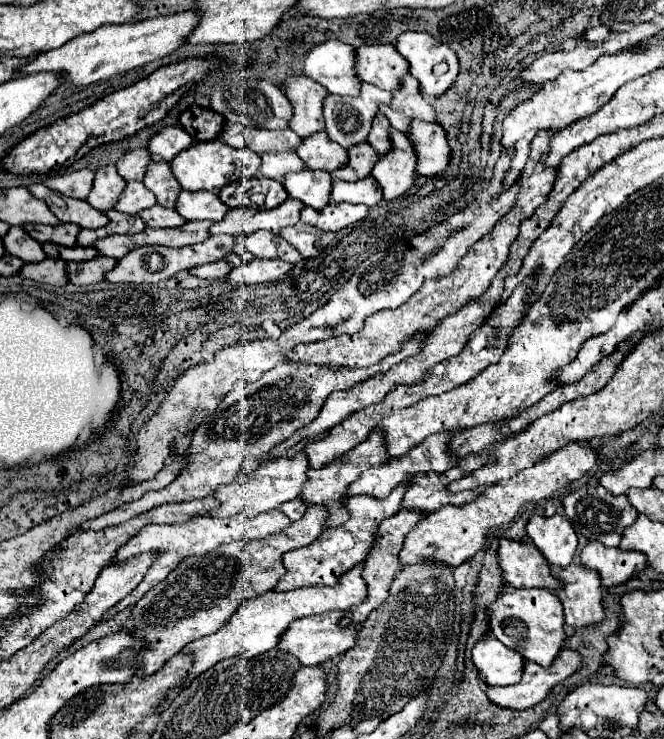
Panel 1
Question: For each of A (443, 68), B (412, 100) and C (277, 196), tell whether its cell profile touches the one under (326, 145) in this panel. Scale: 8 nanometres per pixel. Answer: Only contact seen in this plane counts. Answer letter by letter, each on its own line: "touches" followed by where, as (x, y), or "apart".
A: apart
B: apart
C: apart

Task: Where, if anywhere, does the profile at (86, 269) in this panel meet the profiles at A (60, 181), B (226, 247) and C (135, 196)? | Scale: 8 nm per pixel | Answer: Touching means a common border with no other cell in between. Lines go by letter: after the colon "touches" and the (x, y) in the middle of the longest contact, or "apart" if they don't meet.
A: apart
B: touches (111, 270)
C: apart

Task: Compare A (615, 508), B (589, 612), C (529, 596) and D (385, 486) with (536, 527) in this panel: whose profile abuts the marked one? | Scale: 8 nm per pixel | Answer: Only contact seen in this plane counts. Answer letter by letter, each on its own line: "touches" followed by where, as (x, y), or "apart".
A: touches (571, 524)
B: touches (561, 566)
C: apart
D: apart

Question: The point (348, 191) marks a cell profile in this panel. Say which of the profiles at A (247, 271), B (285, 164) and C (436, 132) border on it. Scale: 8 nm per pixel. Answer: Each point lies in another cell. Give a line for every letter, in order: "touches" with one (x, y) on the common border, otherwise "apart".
A: apart
B: apart
C: apart

